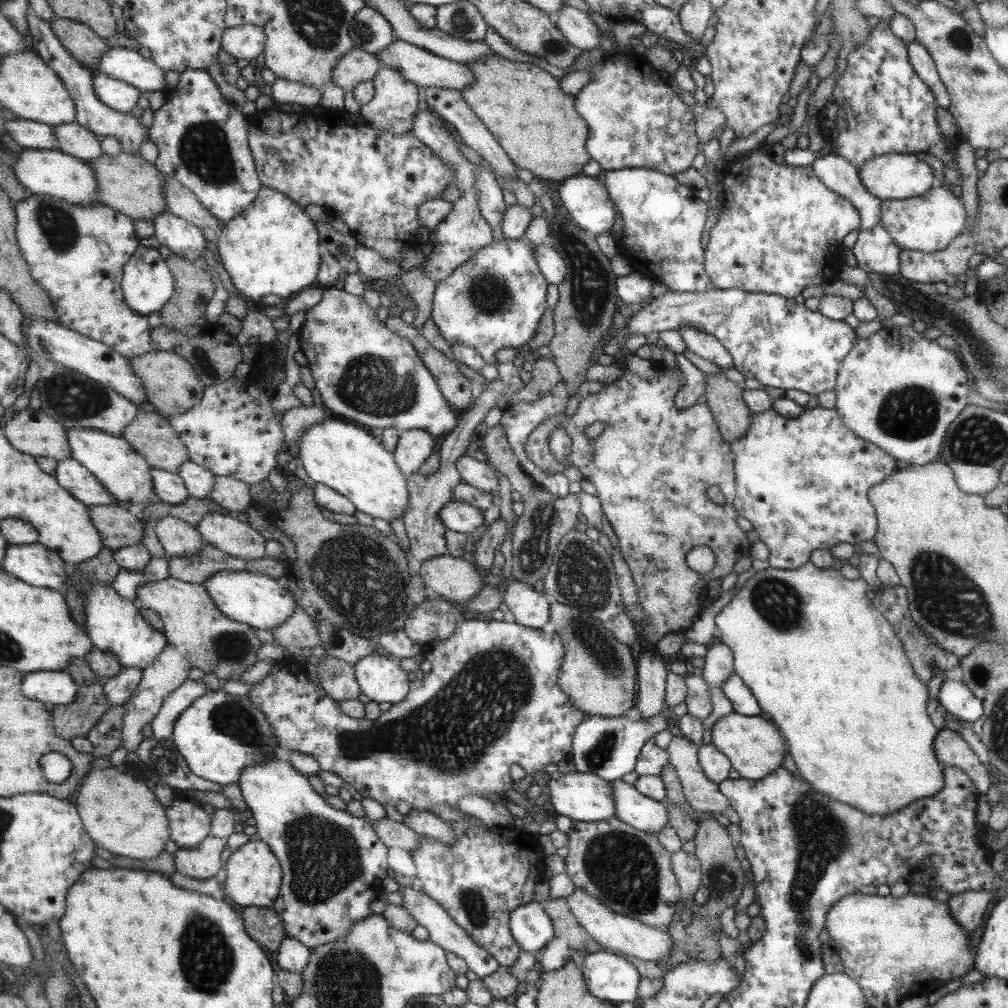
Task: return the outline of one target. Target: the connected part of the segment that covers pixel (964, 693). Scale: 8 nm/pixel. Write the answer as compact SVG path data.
M943 681L938 692L938 702L946 712L965 722L973 723L983 714L981 700L963 681Z

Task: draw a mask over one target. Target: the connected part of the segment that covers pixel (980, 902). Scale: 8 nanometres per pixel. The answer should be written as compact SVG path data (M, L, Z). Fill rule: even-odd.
M986 890L965 891L946 900L949 911L965 932L971 934L983 924L985 906L992 900L993 893Z

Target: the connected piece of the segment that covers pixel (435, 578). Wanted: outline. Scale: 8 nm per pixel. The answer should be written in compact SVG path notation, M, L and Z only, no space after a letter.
M445 554L427 559L415 566L425 589L440 594L443 600L453 604L464 604L465 600L471 599L481 588L479 574L471 566L471 562L465 562L465 557L451 558L451 556Z

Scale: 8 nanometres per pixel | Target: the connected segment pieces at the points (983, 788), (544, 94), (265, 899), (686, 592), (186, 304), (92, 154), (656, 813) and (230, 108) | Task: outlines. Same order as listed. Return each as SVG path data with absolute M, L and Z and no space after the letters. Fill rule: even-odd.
M939 730L934 740L934 751L939 763L960 768L976 786L977 792L985 795L989 790L988 767L979 762L975 753L961 739L958 731Z
M495 55L467 62L466 66L473 73L474 79L469 88L460 91L461 97L473 114L487 127L515 168L525 169L533 176L556 183L581 174L585 162L589 162L591 158L587 156L583 146L587 138L587 126L573 110L573 95L561 94L557 80L530 63L511 62Z
M254 838L234 852L225 863L224 896L236 907L273 907L284 879L284 869L267 842Z
M653 362L653 367L658 374L651 379L645 380L641 380L641 378L637 378L637 376L629 374L629 371L624 369L621 376L619 376L615 382L602 385L597 393L588 393L585 395L578 403L575 413L568 419L566 419L565 416L556 415L553 415L551 420L545 419L545 424L541 424L541 428L537 428L537 432L531 432L528 436L525 444L525 451L532 463L537 465L537 467L544 469L545 472L552 472L555 474L556 472L561 473L563 469L567 467L575 467L581 471L582 478L589 480L589 482L596 487L596 497L599 500L600 508L604 517L607 519L607 522L611 524L613 532L615 532L621 552L620 555L625 561L627 567L629 567L629 572L631 572L632 582L637 589L638 602L642 606L647 618L649 618L650 623L648 627L642 628L643 633L640 634L642 634L643 638L651 644L656 644L664 635L667 634L667 632L684 632L691 626L691 624L693 624L693 620L701 610L701 608L699 608L699 606L701 606L701 602L707 598L704 591L707 582L709 582L709 580L713 580L713 578L717 578L717 576L725 577L725 574L730 574L731 568L733 568L733 564L735 564L735 560L737 560L737 558L743 558L743 556L749 557L750 542L745 536L746 532L739 530L739 528L737 528L737 524L735 524L735 516L737 516L737 514L735 505L733 504L735 502L734 496L736 495L734 456L732 455L730 445L720 435L718 425L712 416L708 405L703 400L697 400L694 405L685 407L685 410L679 410L679 414L677 414L677 408L673 406L673 394L679 390L679 380L681 380L682 373L677 366L676 369L670 369L664 366L656 365ZM664 369L673 371L673 377L665 377L665 375L661 373ZM593 422L603 422L605 426L602 432L591 440L585 437L583 430L585 430L589 424L593 424ZM551 428L563 428L563 430L565 430L565 432L569 435L572 442L571 452L564 460L559 462L553 458L553 455L547 456L547 432L549 432ZM709 486L717 486L717 488L719 488L725 498L725 502L723 502L723 504L713 504L713 502L710 502L707 499L705 490L707 490ZM693 546L706 546L711 549L715 561L712 570L709 570L709 572L704 574L697 574L685 565L685 554L687 554Z
M175 253L171 254L167 261L175 277L176 289L175 294L167 302L167 305L163 306L163 310L160 313L164 324L169 328L183 330L202 321L205 312L207 312L207 304L215 296L215 282L213 282L210 272L201 262L188 261Z
M77 121L66 125L57 125L54 132L58 149L69 153L85 162L90 162L103 155L100 137L92 130L81 126Z
M620 779L610 782L615 803L615 818L643 832L659 832L668 826L668 811L665 804L646 797L632 785Z
M189 69L180 74L177 88L170 90L167 104L156 110L149 139L158 148L156 168L165 176L175 177L188 186L203 206L218 220L229 223L245 212L260 195L263 181L257 172L254 152L250 145L250 120L239 107L227 99L207 69Z

